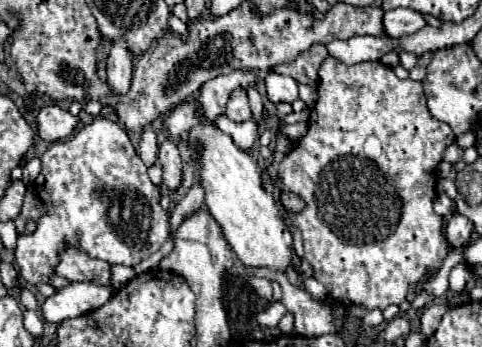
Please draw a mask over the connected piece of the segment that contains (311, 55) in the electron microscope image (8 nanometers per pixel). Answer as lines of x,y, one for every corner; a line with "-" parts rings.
323,44
313,45
308,51
301,53
293,62
279,64
273,70
285,76
295,78
299,84
317,86
319,82
319,66
328,56
326,46

